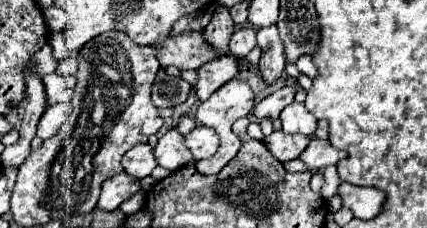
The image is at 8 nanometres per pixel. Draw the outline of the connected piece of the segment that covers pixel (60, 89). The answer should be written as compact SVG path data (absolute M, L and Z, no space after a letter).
M57 71L49 73L43 77L45 83L45 93L47 93L47 105L61 103L61 101L71 101L73 91L75 91L75 77L63 77Z

